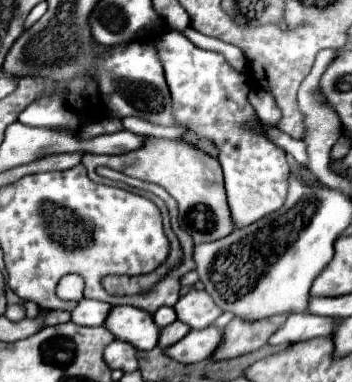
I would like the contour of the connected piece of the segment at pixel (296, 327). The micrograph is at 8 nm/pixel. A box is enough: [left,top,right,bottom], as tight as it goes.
[269,314,335,346]

